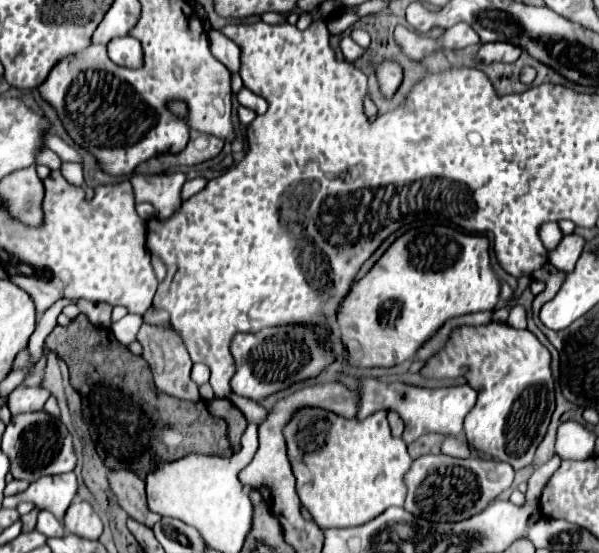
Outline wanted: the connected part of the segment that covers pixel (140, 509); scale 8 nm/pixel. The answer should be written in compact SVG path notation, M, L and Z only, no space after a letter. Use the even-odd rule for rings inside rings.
M111 472L109 474L111 488L119 500L119 506L137 522L153 528L161 516L147 508L145 482L139 480L133 472Z

